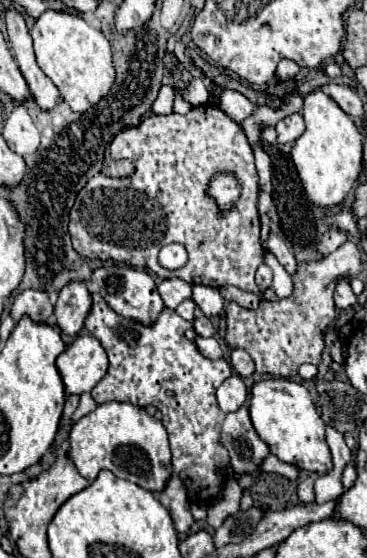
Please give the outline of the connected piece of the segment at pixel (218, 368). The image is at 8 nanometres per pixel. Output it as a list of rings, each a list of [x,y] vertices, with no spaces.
[[[92,292],[92,310],[88,312],[84,326],[94,338],[98,338],[98,342],[106,350],[108,362],[110,362],[106,376],[90,392],[92,398],[98,404],[118,400],[118,402],[130,402],[130,404],[136,404],[142,408],[154,406],[160,412],[160,420],[162,420],[164,428],[168,430],[174,476],[178,476],[184,482],[184,486],[188,488],[190,502],[206,504],[206,506],[212,504],[220,496],[220,490],[224,484],[222,470],[228,466],[228,452],[220,444],[220,428],[222,428],[226,414],[220,410],[220,406],[216,402],[216,388],[232,374],[228,362],[222,358],[220,360],[204,358],[198,352],[196,344],[186,340],[186,336],[184,336],[184,332],[192,326],[192,322],[186,322],[170,308],[162,310],[162,314],[154,326],[142,326],[142,324],[136,324],[134,320],[128,320],[128,318],[122,318],[120,314],[116,314],[98,292]]]

